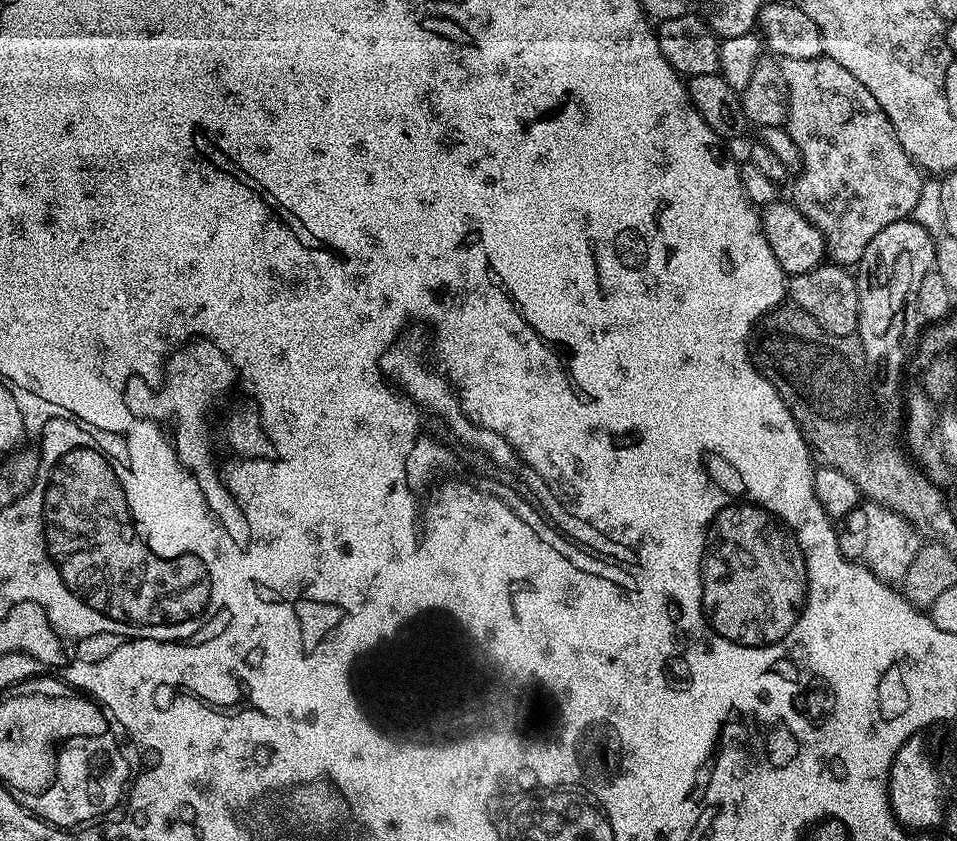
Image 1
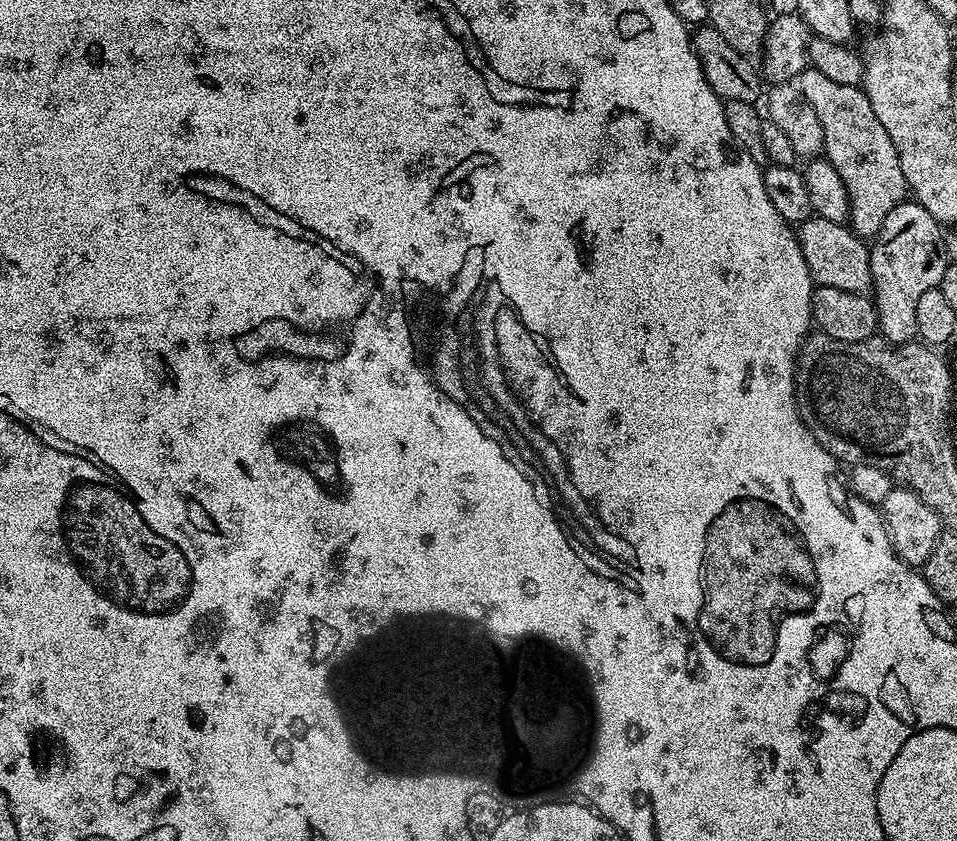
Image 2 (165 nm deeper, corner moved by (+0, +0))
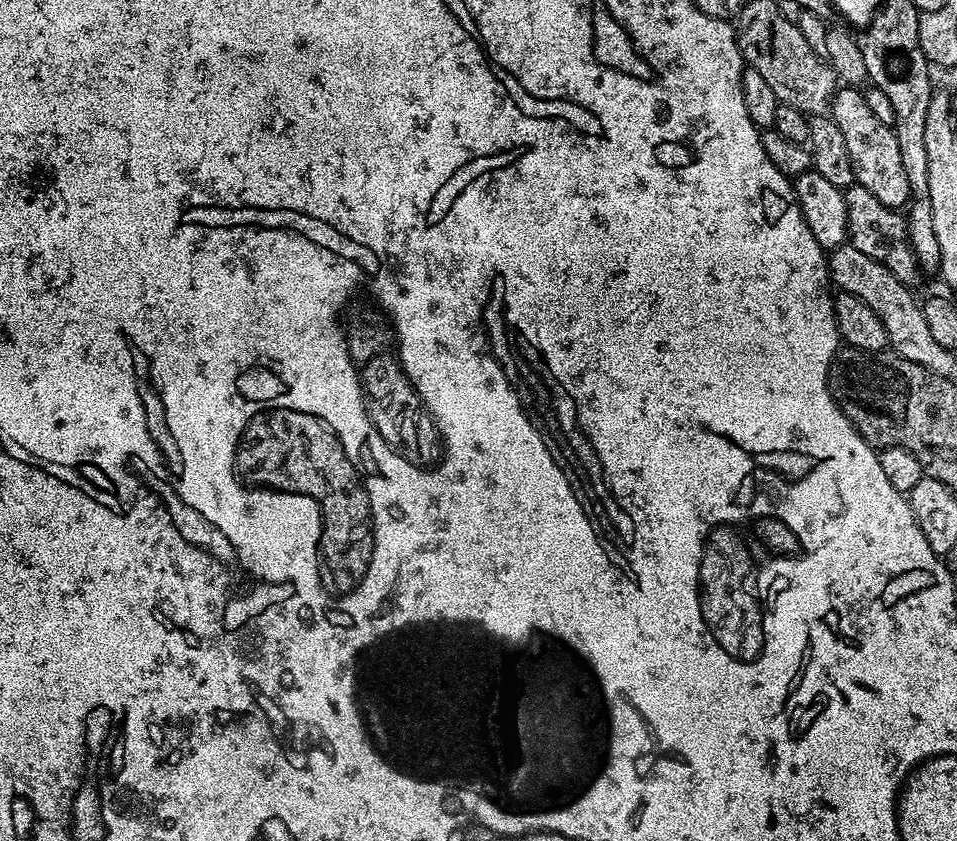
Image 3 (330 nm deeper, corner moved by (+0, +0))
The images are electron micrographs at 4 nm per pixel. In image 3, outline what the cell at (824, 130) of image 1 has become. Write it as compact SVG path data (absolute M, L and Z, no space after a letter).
M837 87L830 105L830 119L838 126L838 130L842 130L846 150L850 150L856 183L866 186L866 190L870 190L878 202L897 210L903 209L910 200L910 182L906 182L902 150L898 150L895 131L870 111L864 92L859 87Z

